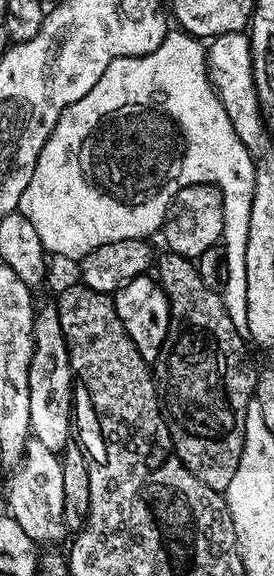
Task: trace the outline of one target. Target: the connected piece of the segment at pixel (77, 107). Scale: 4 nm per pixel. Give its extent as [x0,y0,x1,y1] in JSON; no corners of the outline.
[17,32,256,335]

